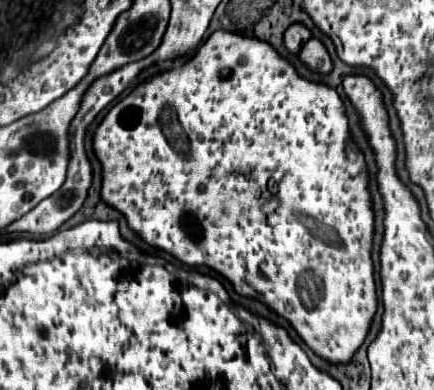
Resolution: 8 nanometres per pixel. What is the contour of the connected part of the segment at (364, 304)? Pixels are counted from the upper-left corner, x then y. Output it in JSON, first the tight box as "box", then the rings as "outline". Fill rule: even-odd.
{"box":[93,30,377,364],"outline":[[[227,30],[213,32],[195,52],[193,58],[189,58],[183,66],[171,68],[167,72],[153,74],[145,82],[137,84],[129,96],[125,96],[121,102],[117,102],[99,122],[95,134],[93,134],[93,152],[97,160],[101,162],[101,200],[119,210],[127,226],[149,246],[159,248],[179,262],[187,266],[207,266],[221,276],[225,276],[237,294],[255,298],[263,302],[267,308],[271,308],[275,314],[285,318],[295,332],[301,336],[301,340],[323,360],[331,364],[345,364],[351,362],[359,346],[365,342],[373,316],[377,312],[377,292],[375,292],[375,278],[373,278],[373,260],[371,260],[371,248],[373,248],[373,230],[375,230],[375,214],[371,208],[371,192],[369,192],[369,174],[365,168],[365,160],[359,152],[359,164],[351,164],[347,158],[347,148],[359,152],[357,144],[351,138],[349,130],[349,118],[345,112],[345,104],[339,98],[339,94],[319,82],[309,82],[301,78],[295,70],[295,66],[277,54],[277,50],[259,38],[253,36],[241,36]],[[247,168],[249,174],[241,174],[241,170]],[[277,168],[285,170],[285,176],[277,182],[273,178],[273,172]],[[277,194],[283,204],[273,214],[263,214],[261,204],[267,202],[267,196]]]}

